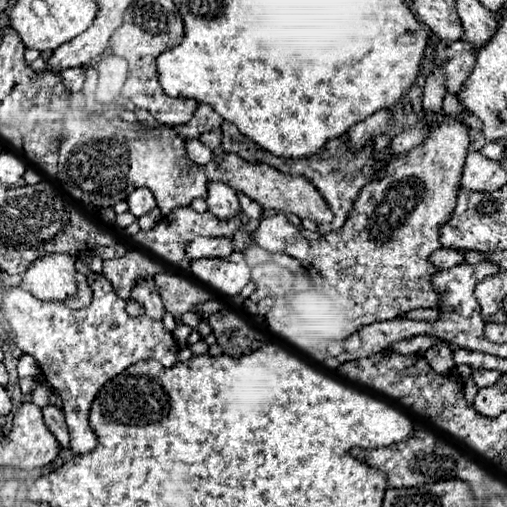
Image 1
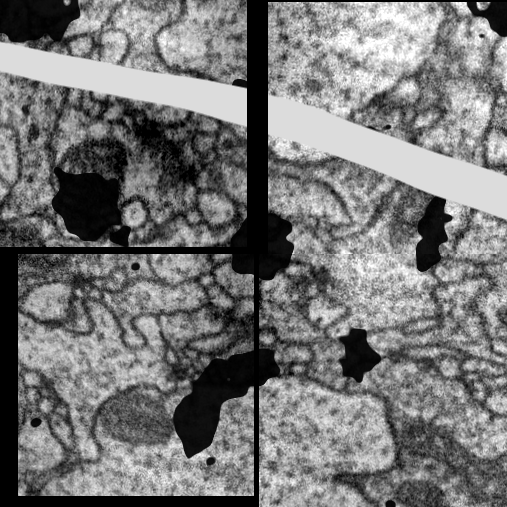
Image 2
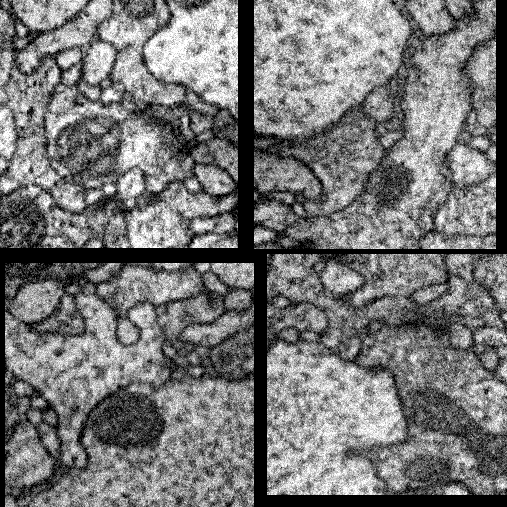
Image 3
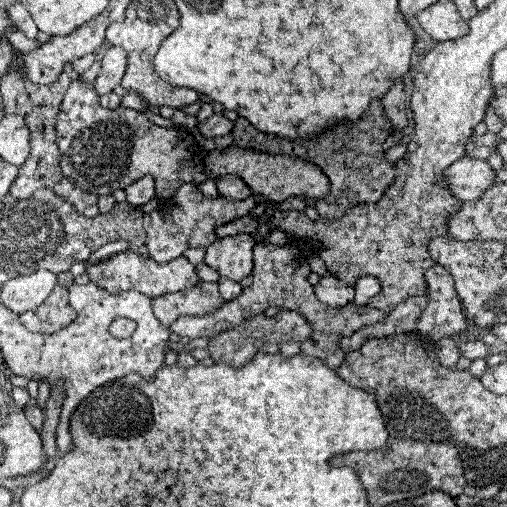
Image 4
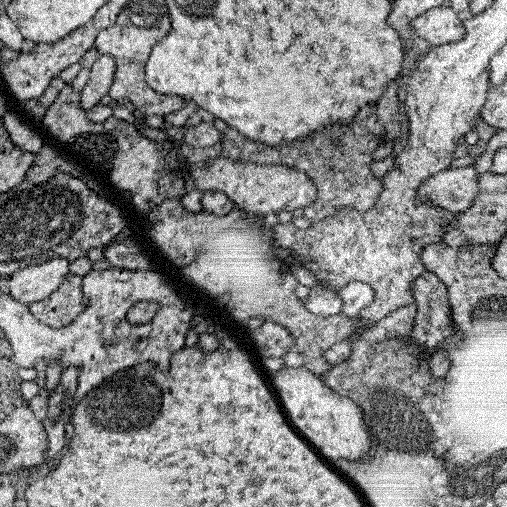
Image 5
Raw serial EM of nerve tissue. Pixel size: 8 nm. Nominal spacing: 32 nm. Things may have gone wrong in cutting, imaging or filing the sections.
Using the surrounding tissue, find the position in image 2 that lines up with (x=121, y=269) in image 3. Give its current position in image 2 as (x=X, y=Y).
(x=126, y=279)

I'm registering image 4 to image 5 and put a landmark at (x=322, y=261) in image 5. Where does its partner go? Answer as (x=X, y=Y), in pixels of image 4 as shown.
(x=335, y=251)

